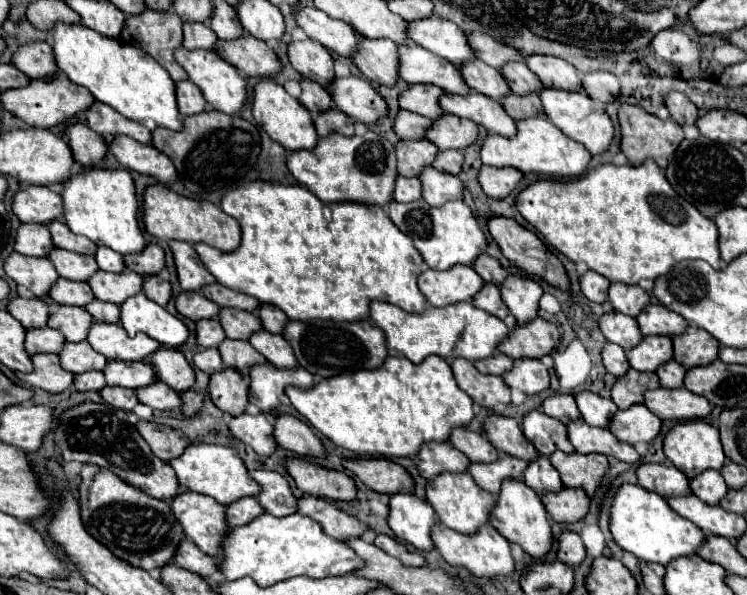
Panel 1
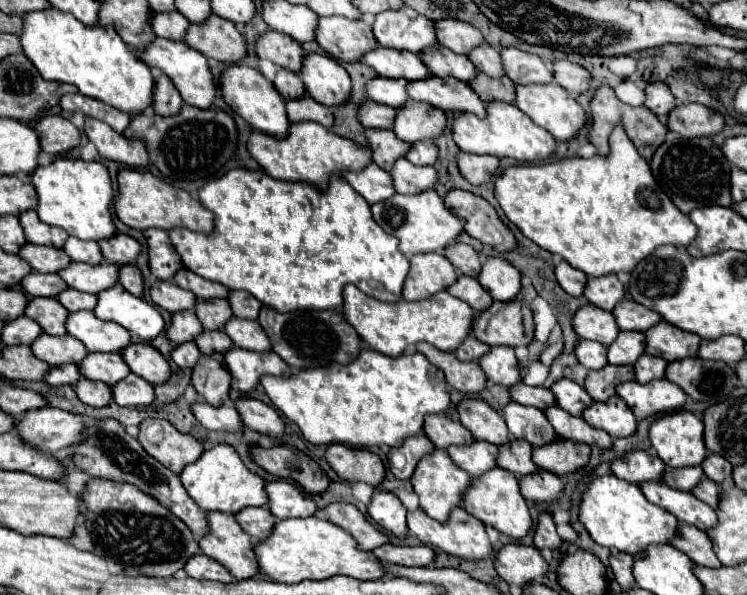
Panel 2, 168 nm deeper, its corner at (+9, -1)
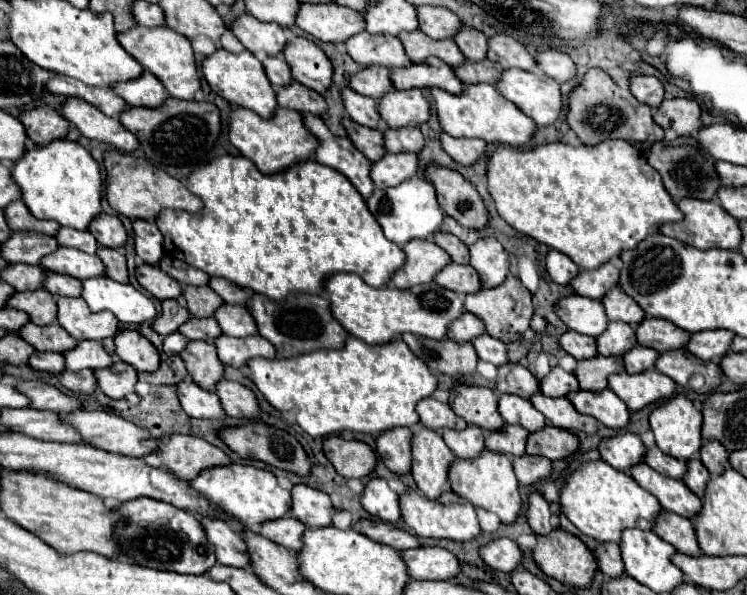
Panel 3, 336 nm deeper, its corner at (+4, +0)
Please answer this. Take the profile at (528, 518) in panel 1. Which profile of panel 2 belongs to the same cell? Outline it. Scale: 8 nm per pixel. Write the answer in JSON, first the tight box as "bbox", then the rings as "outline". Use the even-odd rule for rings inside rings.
{"bbox":[462,467,532,541],"outline":[[[496,467],[496,471],[488,471],[486,475],[482,475],[482,479],[472,479],[472,485],[466,491],[462,505],[470,515],[480,519],[484,525],[494,527],[500,533],[504,533],[516,541],[524,539],[528,535],[528,531],[532,529],[532,517],[530,517],[530,511],[528,511],[528,505],[526,505],[522,493],[520,493],[520,483],[506,469]]]}

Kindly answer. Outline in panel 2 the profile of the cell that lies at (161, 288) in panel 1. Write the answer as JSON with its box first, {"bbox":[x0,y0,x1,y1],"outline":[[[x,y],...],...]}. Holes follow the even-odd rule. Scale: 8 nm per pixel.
{"bbox":[120,265,144,297],"outline":[[[136,265],[120,267],[120,285],[136,297],[144,295],[144,277]]]}

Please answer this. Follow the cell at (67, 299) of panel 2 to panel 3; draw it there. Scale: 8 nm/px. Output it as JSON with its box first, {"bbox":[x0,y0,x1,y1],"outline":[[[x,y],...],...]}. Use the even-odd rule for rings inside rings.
{"bbox":[45,270,79,296],"outline":[[[45,270],[45,290],[53,296],[79,296],[79,280]]]}

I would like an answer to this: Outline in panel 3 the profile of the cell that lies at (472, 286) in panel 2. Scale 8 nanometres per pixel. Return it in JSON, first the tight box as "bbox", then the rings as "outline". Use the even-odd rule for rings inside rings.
{"bbox":[435,262,481,294],"outline":[[[449,262],[443,270],[435,274],[435,282],[447,290],[455,290],[459,294],[473,294],[481,288],[479,276],[475,274],[475,268],[469,264],[455,264]]]}

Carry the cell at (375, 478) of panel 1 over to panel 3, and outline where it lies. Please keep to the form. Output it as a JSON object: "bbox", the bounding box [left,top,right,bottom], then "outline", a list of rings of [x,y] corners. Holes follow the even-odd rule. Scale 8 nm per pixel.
{"bbox":[323,436,375,478],"outline":[[[331,436],[323,442],[323,452],[343,478],[365,478],[375,466],[373,450],[359,440]]]}

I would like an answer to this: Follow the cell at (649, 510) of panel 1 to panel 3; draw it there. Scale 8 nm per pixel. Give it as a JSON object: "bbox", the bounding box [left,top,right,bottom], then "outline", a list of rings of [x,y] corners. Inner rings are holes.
{"bbox":[561,460,659,542],"outline":[[[603,460],[581,464],[561,488],[561,512],[587,536],[597,542],[619,542],[621,528],[651,530],[659,514],[659,502],[641,488],[627,472],[607,466]]]}

